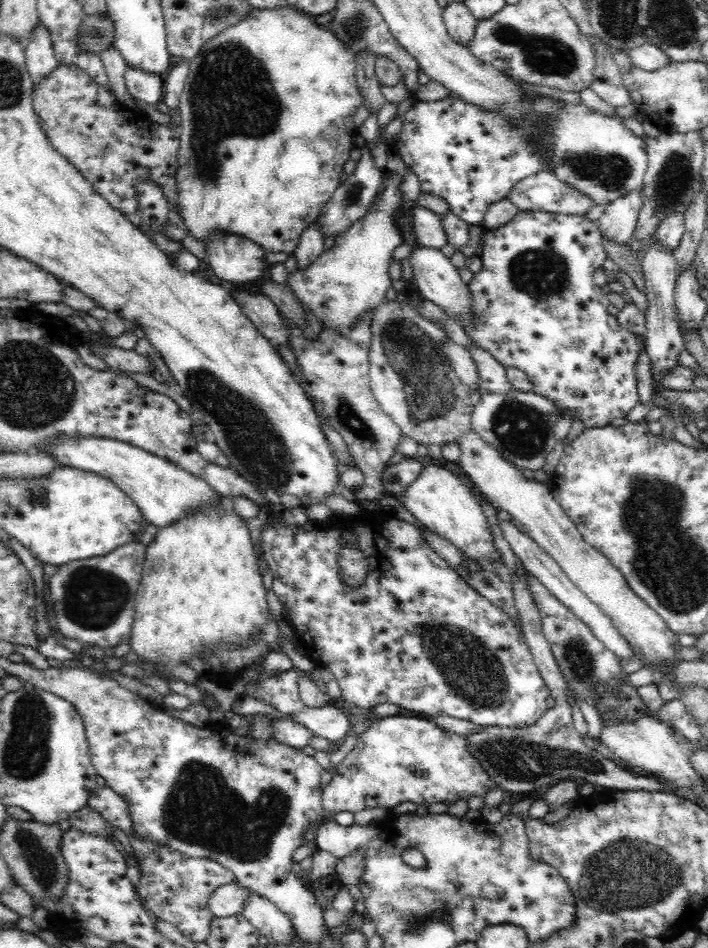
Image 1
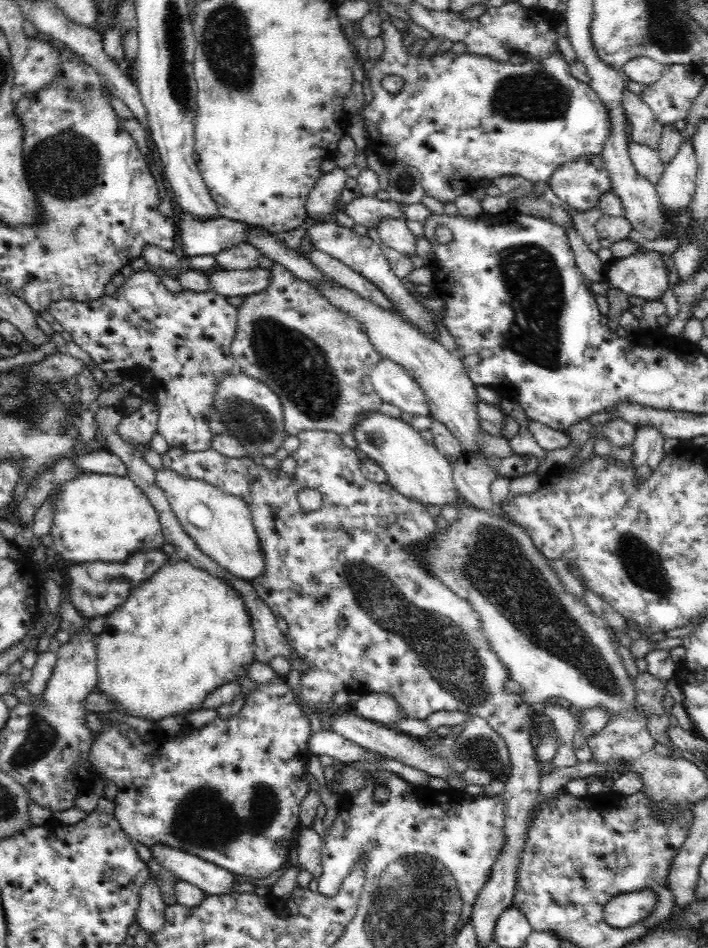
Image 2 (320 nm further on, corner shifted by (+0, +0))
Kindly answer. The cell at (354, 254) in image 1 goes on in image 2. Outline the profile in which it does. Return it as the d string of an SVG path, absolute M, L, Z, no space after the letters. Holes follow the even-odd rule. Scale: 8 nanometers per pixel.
M215 268L206 272L210 290L220 296L248 296L270 284L270 272L264 268L227 270ZM208 275L208 276L207 276Z

